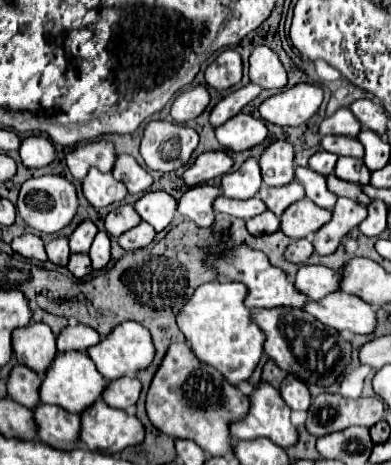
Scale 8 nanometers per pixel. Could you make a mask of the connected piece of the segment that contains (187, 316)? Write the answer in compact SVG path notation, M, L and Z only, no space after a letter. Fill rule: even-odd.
M212 280L198 286L194 296L182 306L182 312L176 316L176 324L186 336L186 342L190 342L190 348L198 360L222 372L222 376L226 376L230 382L248 380L262 356L264 334L250 320L250 310L244 306L244 298L244 284Z

